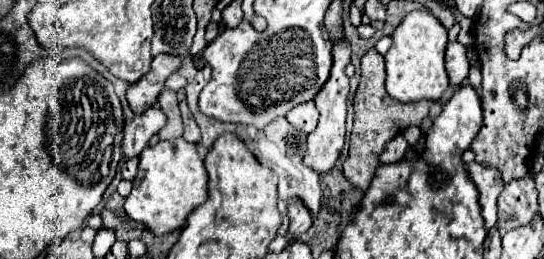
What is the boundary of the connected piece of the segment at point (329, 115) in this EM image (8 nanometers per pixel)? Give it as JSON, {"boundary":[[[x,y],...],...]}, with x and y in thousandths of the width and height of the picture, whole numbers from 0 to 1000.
{"boundary":[[[634,143],[612,151],[612,266],[605,290],[605,313],[597,313],[597,328],[590,336],[590,359],[583,359],[579,375],[579,405],[590,436],[586,452],[586,483],[575,514],[568,514],[564,529],[564,598],[561,598],[561,637],[575,645],[583,668],[601,668],[619,606],[627,598],[631,575],[631,544],[634,544],[634,444],[638,444],[638,367],[642,367],[642,297],[634,290],[634,259],[645,243],[645,166]]]}

